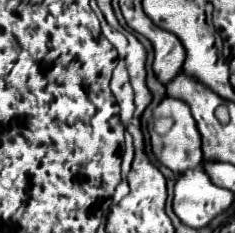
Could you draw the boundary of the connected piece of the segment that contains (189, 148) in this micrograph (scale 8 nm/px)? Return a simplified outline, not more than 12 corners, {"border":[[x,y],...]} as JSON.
{"border":[[166,97],[154,119],[172,117],[168,133],[150,129],[158,163],[182,175],[202,165],[200,131],[190,107]]}

